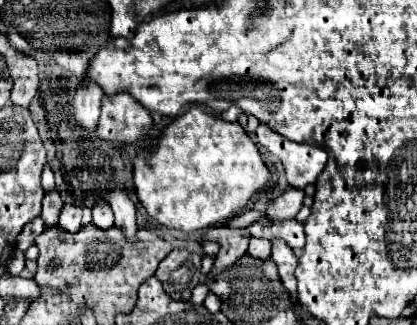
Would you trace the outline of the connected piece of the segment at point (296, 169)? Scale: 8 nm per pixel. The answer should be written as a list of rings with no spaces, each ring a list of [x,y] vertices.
[[[266,124],[258,126],[256,136],[258,136],[258,142],[266,146],[284,164],[288,184],[294,188],[302,190],[308,184],[314,184],[318,174],[326,166],[328,156],[324,148],[286,140],[284,136],[278,136],[278,132],[268,128]]]

